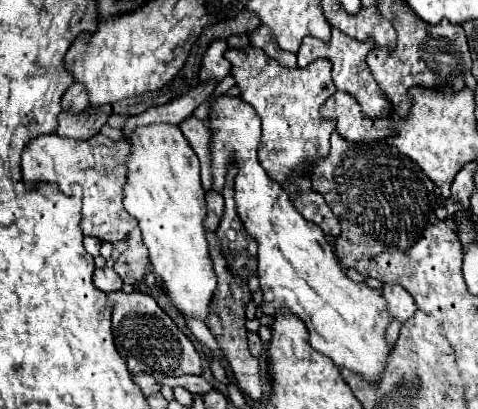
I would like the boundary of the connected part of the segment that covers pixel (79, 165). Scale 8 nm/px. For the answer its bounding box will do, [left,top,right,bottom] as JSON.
[22,133,136,241]

